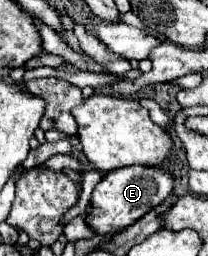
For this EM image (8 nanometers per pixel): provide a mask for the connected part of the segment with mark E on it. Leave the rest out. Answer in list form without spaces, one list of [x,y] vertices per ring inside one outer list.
[[[122,167],[118,171],[110,171],[102,177],[102,181],[94,187],[88,217],[88,227],[98,235],[114,235],[130,223],[136,223],[142,215],[164,203],[164,199],[172,193],[172,177],[170,173],[156,167]]]

